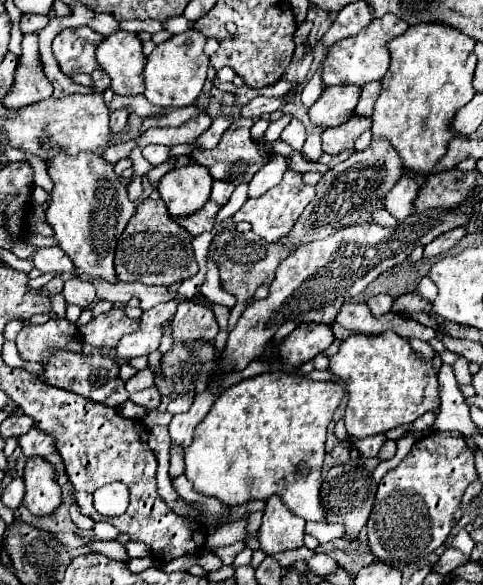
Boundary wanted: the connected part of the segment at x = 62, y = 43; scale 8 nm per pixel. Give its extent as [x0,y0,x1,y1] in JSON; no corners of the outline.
[53,27,103,77]

